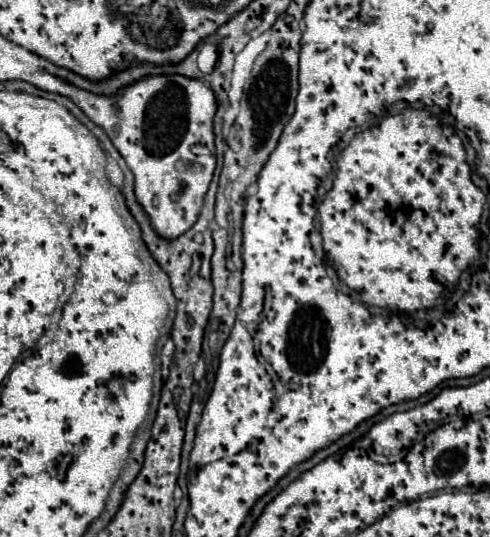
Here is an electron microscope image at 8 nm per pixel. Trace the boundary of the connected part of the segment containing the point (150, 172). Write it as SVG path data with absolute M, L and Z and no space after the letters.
M145 76L137 80L127 96L123 98L123 114L121 118L115 114L115 106L109 96L97 96L85 92L73 84L67 84L59 78L59 94L73 100L89 120L101 126L111 138L113 146L125 158L127 166L135 174L135 198L149 216L155 232L159 236L167 236L167 240L175 240L191 228L201 212L203 198L207 194L209 182L215 170L215 144L213 144L213 116L215 116L215 98L209 86L201 80L191 80L185 76Z

